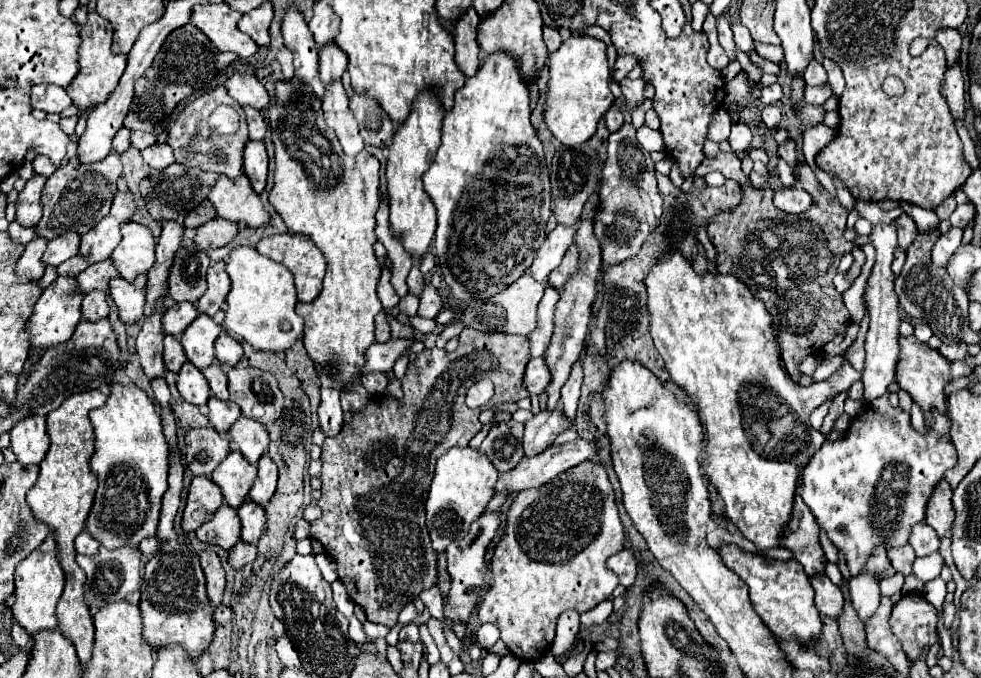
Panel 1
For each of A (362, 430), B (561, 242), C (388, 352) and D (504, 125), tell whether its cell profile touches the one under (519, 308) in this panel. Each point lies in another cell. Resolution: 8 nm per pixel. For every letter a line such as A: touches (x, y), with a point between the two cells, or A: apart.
A: touches (497, 331)
B: touches (534, 277)
C: apart
D: touches (497, 292)

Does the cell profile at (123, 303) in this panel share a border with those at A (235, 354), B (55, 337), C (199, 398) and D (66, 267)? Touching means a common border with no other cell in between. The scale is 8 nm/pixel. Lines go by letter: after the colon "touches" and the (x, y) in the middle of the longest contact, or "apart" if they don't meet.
A: apart
B: apart
C: apart
D: apart

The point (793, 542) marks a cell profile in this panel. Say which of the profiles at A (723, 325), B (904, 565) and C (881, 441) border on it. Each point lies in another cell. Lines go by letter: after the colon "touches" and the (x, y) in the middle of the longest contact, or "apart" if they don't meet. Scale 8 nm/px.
A: touches (790, 517)
B: apart
C: touches (809, 509)

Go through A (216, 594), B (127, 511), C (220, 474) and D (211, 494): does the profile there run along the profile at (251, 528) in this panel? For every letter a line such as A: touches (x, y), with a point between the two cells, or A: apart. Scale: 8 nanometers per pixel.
A: apart
B: apart
C: touches (242, 503)
D: apart

